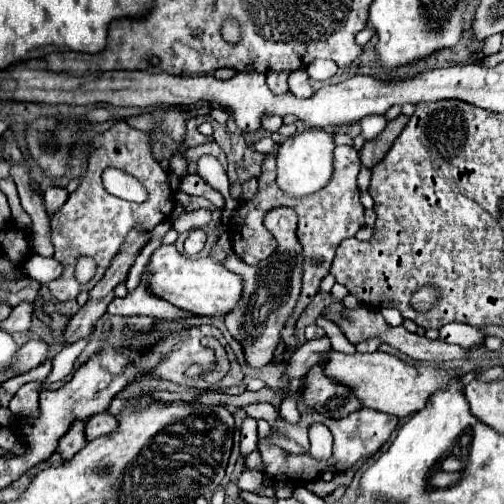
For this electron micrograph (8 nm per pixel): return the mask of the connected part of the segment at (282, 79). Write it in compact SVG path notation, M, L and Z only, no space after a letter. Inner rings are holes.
M270 72L266 76L266 83L275 94L283 94L288 89L288 72Z

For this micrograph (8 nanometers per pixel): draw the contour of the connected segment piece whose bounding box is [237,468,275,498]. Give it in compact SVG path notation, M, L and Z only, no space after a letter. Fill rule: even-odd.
M243 468L241 476L237 478L237 486L239 490L249 490L249 492L257 492L261 496L274 497L275 489L273 486L265 487L263 485L263 474L259 470L249 470Z

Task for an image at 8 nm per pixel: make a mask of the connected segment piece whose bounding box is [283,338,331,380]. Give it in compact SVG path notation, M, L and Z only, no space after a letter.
M319 338L319 340L309 340L309 342L305 342L305 344L303 344L301 348L297 348L297 350L293 352L293 356L289 358L283 378L285 378L285 380L293 380L293 378L301 380L301 378L309 372L309 368L311 368L313 364L321 364L321 362L327 360L329 350L331 350L329 338Z

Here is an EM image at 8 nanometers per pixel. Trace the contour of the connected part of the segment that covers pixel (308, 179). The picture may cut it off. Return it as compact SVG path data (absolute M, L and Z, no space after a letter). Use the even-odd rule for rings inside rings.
M309 128L301 134L287 138L277 154L277 184L285 194L313 194L319 192L333 174L333 150L335 138L333 134L321 128Z

